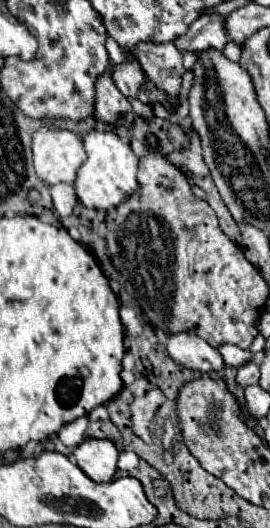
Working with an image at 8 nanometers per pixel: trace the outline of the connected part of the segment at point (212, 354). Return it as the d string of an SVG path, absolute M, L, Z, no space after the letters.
M190 331L170 335L166 349L178 365L186 365L188 369L202 373L224 369L220 351Z

